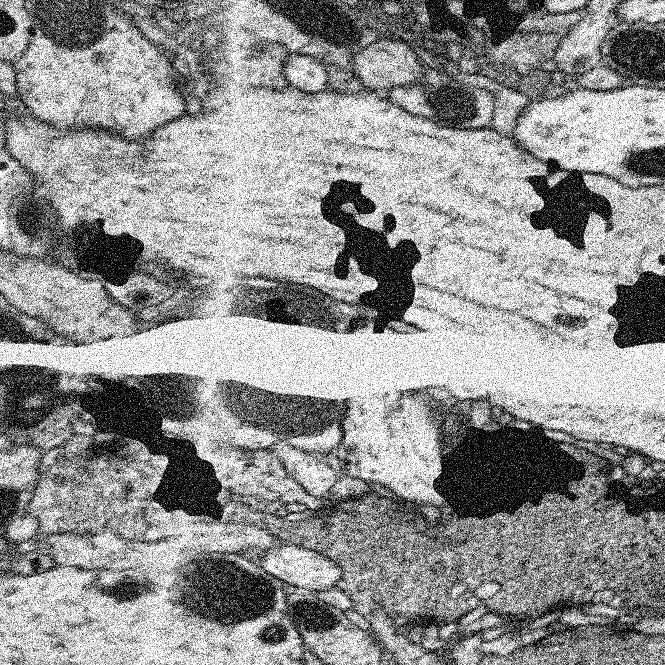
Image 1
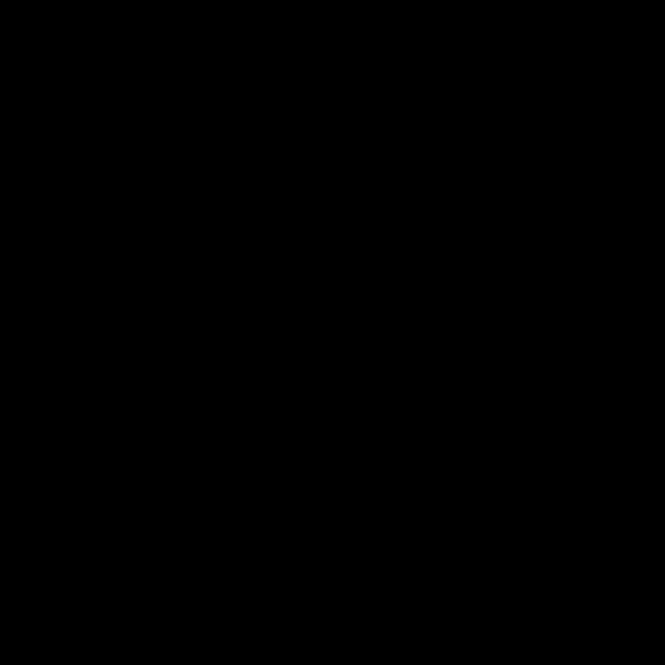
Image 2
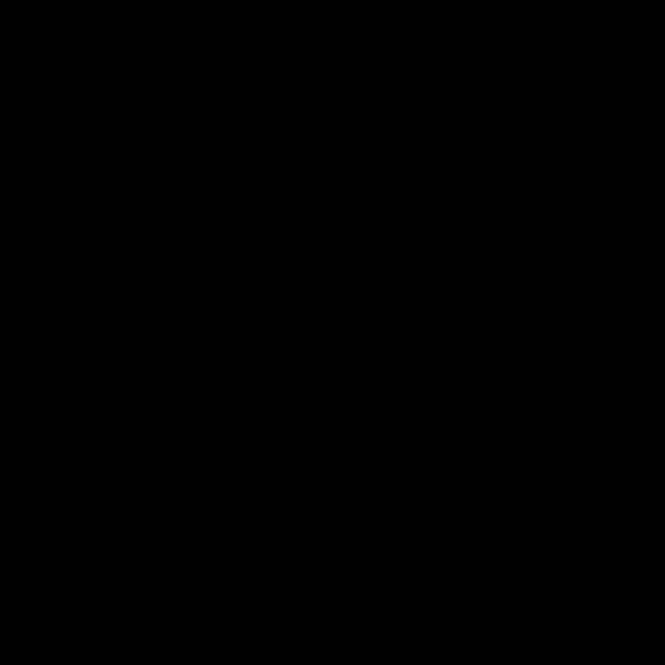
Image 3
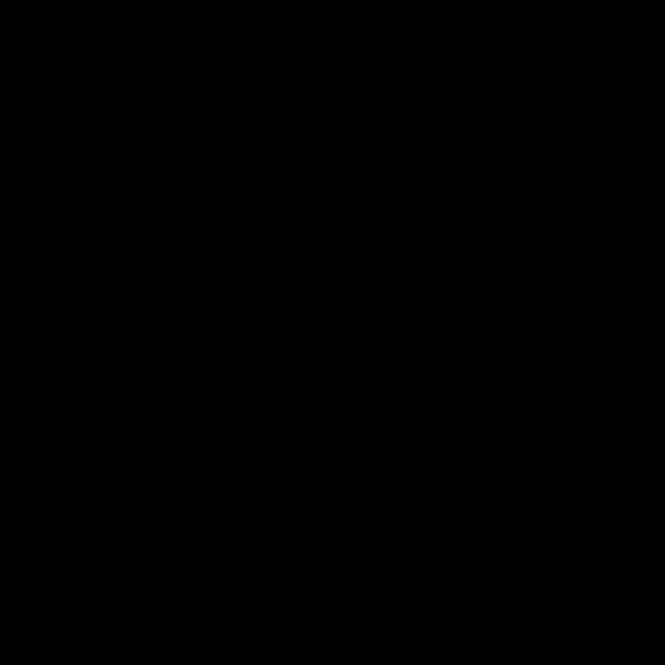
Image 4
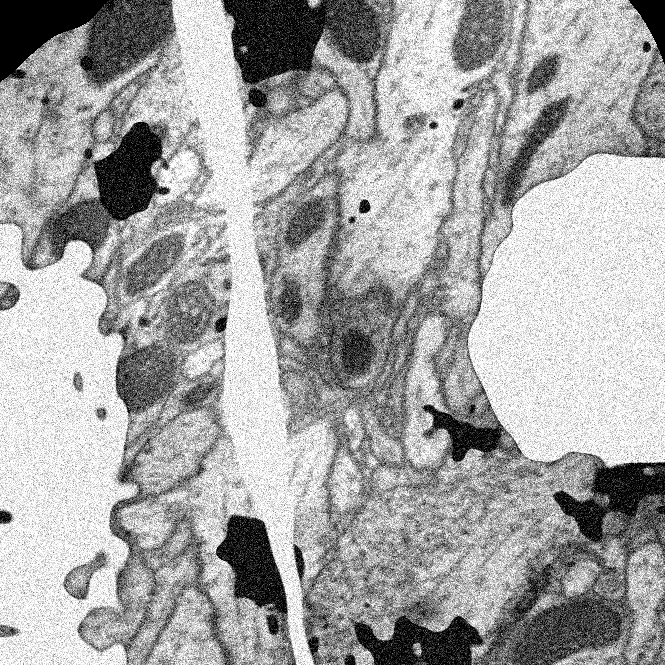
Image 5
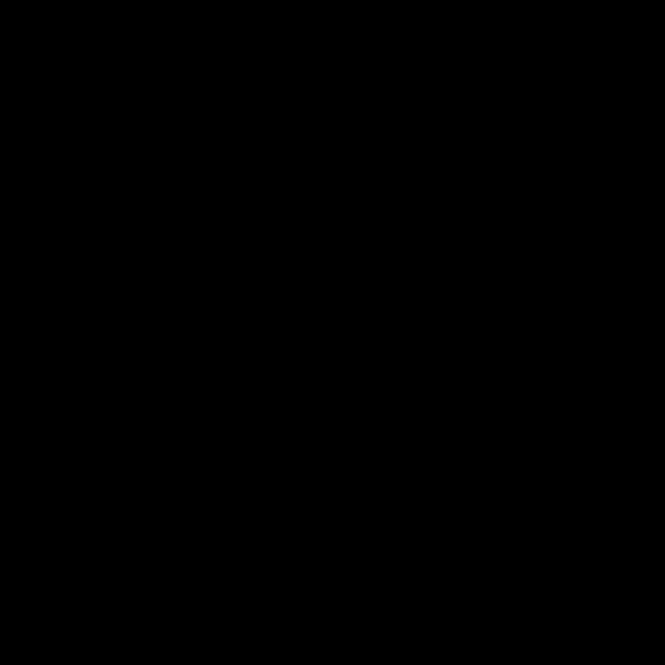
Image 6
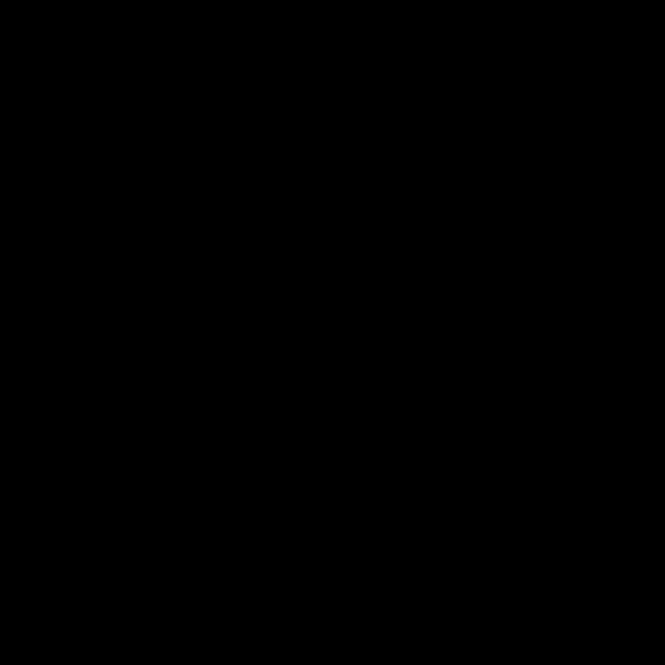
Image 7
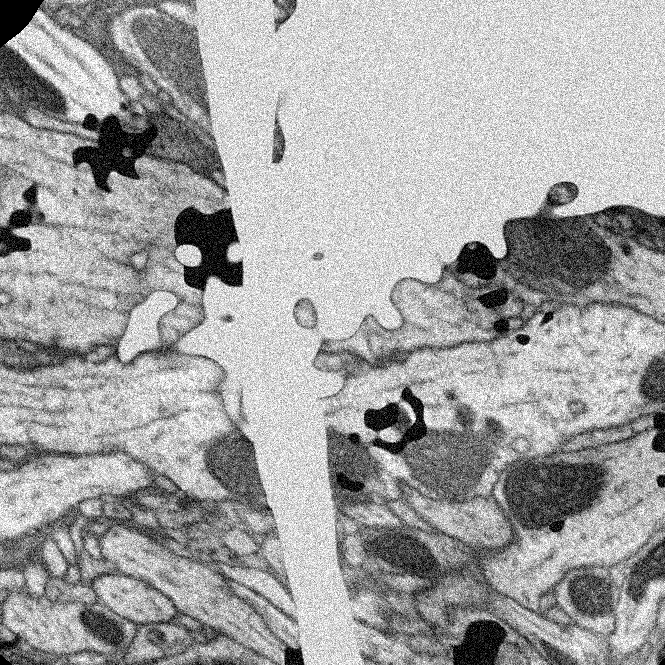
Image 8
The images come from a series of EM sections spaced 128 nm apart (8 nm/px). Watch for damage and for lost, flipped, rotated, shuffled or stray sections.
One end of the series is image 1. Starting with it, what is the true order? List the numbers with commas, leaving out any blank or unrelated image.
1, 8, 5

